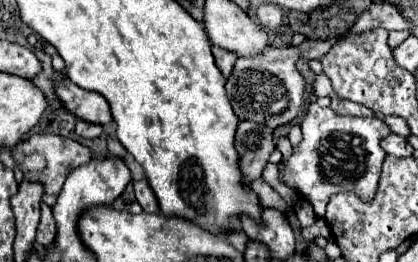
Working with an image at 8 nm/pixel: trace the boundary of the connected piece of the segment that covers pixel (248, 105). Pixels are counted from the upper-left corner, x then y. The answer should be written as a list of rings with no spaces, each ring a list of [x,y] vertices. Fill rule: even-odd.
[[[305,40],[301,46],[269,46],[257,56],[239,56],[225,86],[227,98],[231,100],[231,106],[239,120],[251,120],[251,116],[265,116],[267,126],[273,130],[277,126],[293,122],[301,114],[305,102],[305,80],[297,72],[295,62],[301,54],[307,52],[327,54],[331,44],[337,44],[337,40]]]

